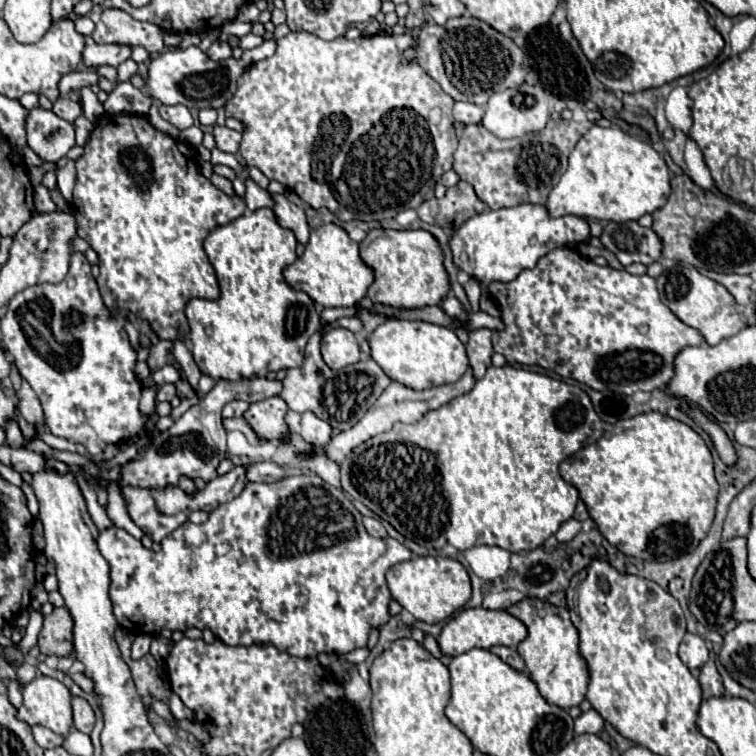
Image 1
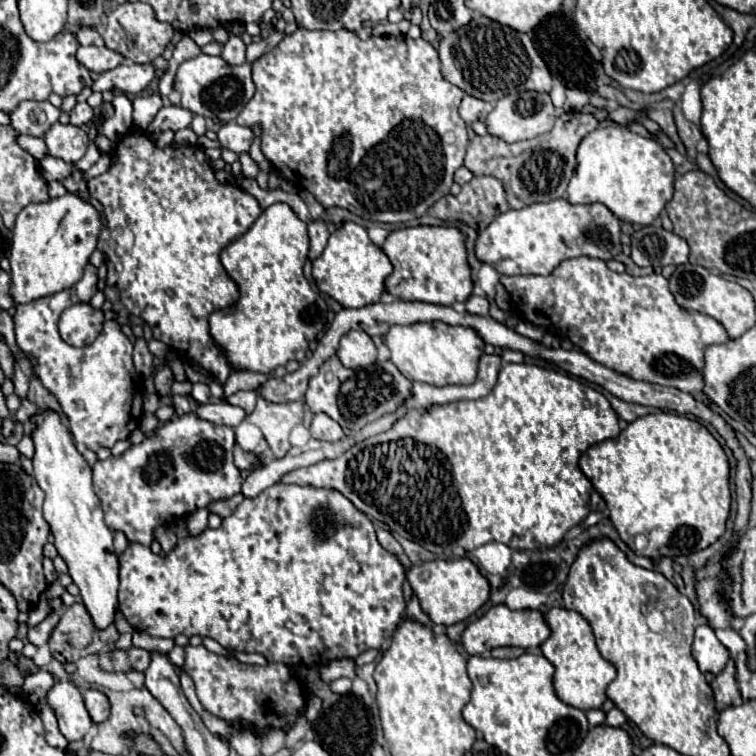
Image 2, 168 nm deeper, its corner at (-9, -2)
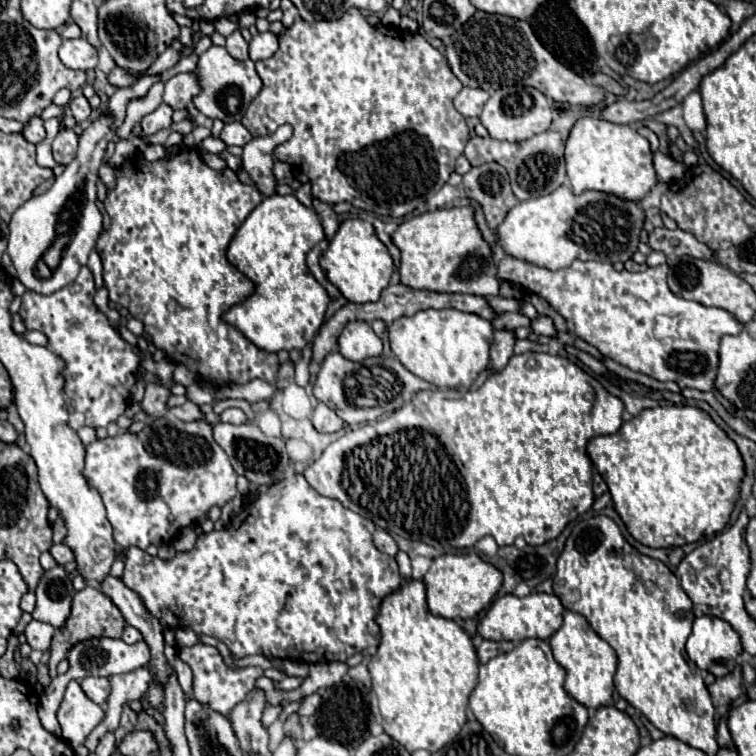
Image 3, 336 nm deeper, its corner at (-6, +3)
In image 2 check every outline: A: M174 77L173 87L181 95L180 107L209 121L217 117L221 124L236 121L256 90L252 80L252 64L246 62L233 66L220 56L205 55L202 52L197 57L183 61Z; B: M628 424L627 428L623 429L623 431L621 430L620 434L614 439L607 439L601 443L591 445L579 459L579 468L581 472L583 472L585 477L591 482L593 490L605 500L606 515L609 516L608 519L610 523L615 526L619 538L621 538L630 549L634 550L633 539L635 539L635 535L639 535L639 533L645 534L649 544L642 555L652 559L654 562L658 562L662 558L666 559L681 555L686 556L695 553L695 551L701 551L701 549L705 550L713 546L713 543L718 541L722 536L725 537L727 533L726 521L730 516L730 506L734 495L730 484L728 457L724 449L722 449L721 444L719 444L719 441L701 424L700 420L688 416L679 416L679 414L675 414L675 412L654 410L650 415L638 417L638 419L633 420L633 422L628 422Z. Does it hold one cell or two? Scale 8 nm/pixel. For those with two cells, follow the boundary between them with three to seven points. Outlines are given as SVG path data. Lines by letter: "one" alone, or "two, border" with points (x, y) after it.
A: one
B: one

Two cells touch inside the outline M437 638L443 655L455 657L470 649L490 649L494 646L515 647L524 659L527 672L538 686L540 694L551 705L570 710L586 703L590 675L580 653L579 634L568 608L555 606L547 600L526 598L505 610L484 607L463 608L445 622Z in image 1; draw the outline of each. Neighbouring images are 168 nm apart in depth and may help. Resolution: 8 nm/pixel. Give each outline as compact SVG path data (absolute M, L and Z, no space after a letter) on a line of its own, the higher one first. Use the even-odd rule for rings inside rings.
M526 598L506 608L514 617L518 617L528 629L528 636L517 647L524 659L527 672L538 686L540 694L551 705L570 710L586 703L590 675L588 665L580 653L579 634L574 627L568 608L555 606L547 600Z
M484 607L463 608L445 622L437 638L443 655L455 657L470 649L490 649L494 646L517 648L521 641L528 636L528 629L518 617L514 617L508 610L486 609Z

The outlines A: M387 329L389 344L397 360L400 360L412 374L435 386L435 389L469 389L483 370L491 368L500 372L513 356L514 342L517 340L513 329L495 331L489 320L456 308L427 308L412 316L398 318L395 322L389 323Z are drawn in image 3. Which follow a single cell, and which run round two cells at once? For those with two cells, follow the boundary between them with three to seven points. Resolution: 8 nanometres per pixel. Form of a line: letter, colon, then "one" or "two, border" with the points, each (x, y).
A: two, border (495, 331), (490, 341), (490, 367)

